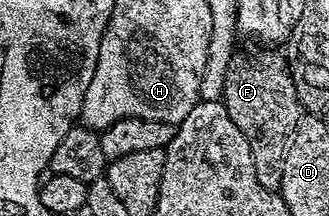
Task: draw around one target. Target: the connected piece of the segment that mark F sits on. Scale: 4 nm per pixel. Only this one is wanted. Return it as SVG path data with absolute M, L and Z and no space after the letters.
M255 54L252 58L236 57L227 68L221 101L229 112L233 124L237 124L245 140L249 140L249 148L253 152L257 168L257 180L261 180L261 184L267 190L278 191L281 176L285 176L287 147L291 145L291 138L295 134L295 129L299 127L301 117L299 94L295 91L295 82L291 78L290 69L285 65L284 55L283 58L279 54Z

